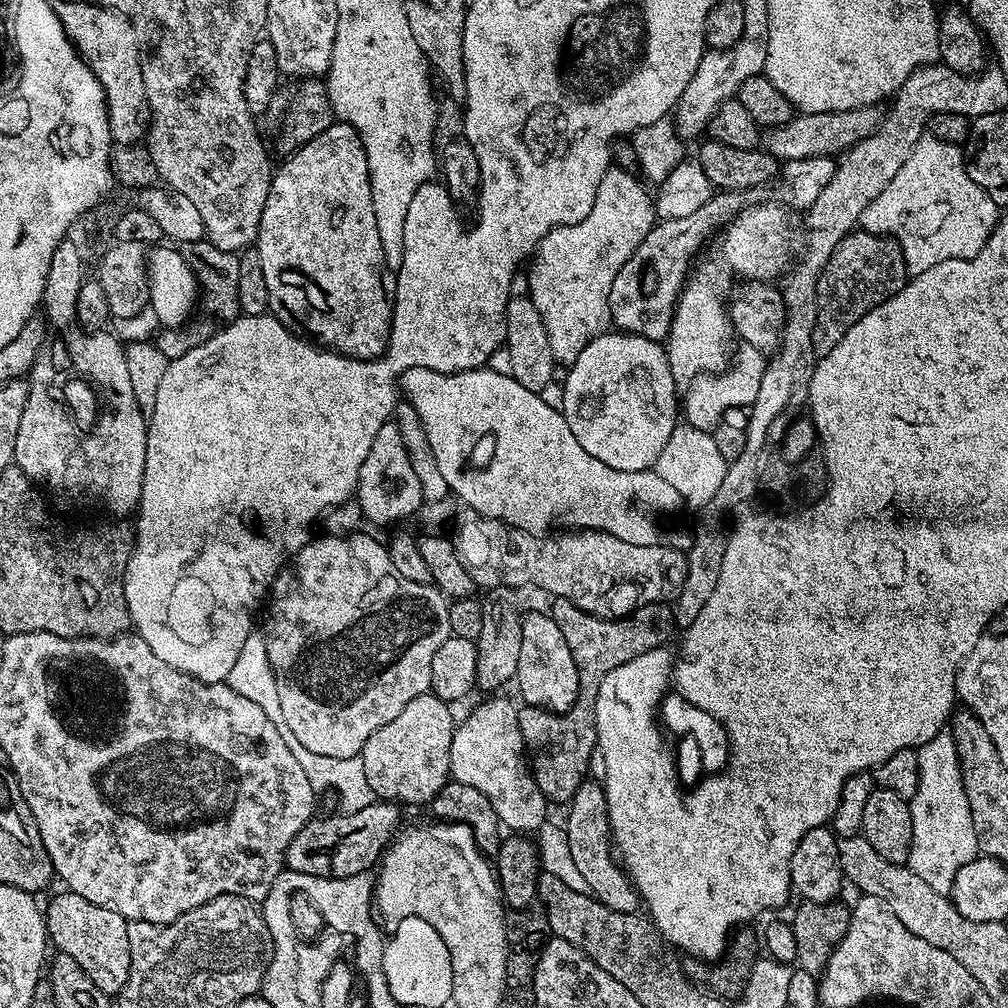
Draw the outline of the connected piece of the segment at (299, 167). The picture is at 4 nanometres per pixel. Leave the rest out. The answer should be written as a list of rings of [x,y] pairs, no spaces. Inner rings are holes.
[[[333,122],[329,128],[322,130],[322,134],[318,134],[318,138],[310,138],[306,146],[296,149],[285,160],[288,161],[281,168],[279,165],[272,173],[270,194],[266,198],[266,210],[262,210],[262,222],[254,245],[256,253],[262,258],[262,274],[266,277],[268,312],[297,336],[303,336],[333,352],[341,352],[355,360],[374,360],[383,356],[388,349],[388,339],[392,333],[396,277],[382,254],[382,238],[378,238],[378,221],[374,219],[374,198],[370,190],[366,150],[362,146],[362,138],[358,138],[354,126]]]

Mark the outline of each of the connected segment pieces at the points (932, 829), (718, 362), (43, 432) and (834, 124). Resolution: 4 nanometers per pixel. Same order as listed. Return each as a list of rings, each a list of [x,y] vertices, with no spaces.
[[[951,731],[934,734],[930,742],[916,749],[918,754],[918,790],[910,801],[914,838],[908,855],[907,867],[918,878],[930,882],[934,890],[944,892],[951,885],[966,862],[976,859],[976,835],[970,818],[970,802],[966,802],[966,790],[962,786],[962,770],[958,762],[958,750],[954,746]]]
[[[693,275],[684,285],[676,304],[676,312],[673,314],[672,328],[669,330],[666,339],[670,370],[677,382],[690,382],[696,376],[705,374],[719,374],[729,367],[730,353],[733,351],[734,331],[729,309],[726,307],[726,300],[719,296],[719,292],[720,288],[716,285],[716,280],[712,276],[695,277]]]
[[[75,331],[64,332],[56,341],[52,340],[32,364],[27,377],[26,410],[22,410],[18,442],[14,442],[14,464],[33,482],[45,489],[48,487],[56,496],[77,500],[80,504],[97,504],[113,512],[116,515],[113,517],[124,518],[128,511],[131,513],[139,505],[142,494],[148,421],[138,402],[134,402],[125,345],[112,334],[104,336]]]
[[[862,104],[859,108],[841,112],[805,112],[793,115],[790,122],[777,124],[763,133],[763,151],[769,152],[780,162],[844,154],[852,145],[869,136],[880,125],[882,119],[880,110],[875,104]]]

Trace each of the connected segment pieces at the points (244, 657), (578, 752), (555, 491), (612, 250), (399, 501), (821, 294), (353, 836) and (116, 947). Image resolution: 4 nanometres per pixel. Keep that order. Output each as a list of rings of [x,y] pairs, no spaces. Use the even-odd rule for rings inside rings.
[[[253,630],[250,638],[246,638],[246,643],[242,646],[242,651],[238,653],[237,660],[234,661],[226,683],[238,694],[242,694],[242,698],[250,698],[250,702],[254,702],[254,706],[260,707],[265,712],[266,718],[270,718],[270,722],[274,722],[278,734],[282,734],[282,742],[286,742],[286,746],[290,746],[294,758],[298,758],[302,770],[306,770],[306,778],[310,778],[312,787],[316,789],[317,793],[324,794],[327,788],[333,788],[340,796],[355,794],[356,780],[358,784],[356,760],[326,758],[322,754],[313,754],[310,750],[306,750],[306,746],[302,746],[302,742],[298,742],[298,738],[294,738],[290,726],[286,726],[286,718],[282,714],[282,702],[278,699],[278,682],[274,682],[274,670],[270,666],[270,658],[266,655],[263,631]]]
[[[555,597],[551,601],[551,616],[558,624],[570,653],[577,663],[580,692],[568,712],[552,712],[540,707],[521,707],[518,722],[526,755],[530,761],[530,771],[536,780],[538,790],[553,805],[567,805],[574,798],[581,781],[589,773],[588,759],[593,759],[596,747],[596,695],[602,678],[610,670],[630,662],[638,654],[651,648],[667,645],[668,635],[674,629],[674,612],[667,603],[647,604],[629,612],[627,616],[615,620],[601,620],[574,606],[568,599]]]
[[[487,366],[483,368],[471,368],[465,372],[439,372],[429,368],[411,368],[400,375],[398,381],[399,391],[407,403],[418,410],[418,418],[422,418],[422,430],[426,430],[426,439],[430,442],[430,450],[434,450],[434,458],[438,462],[438,471],[442,473],[442,478],[446,478],[448,491],[453,497],[457,496],[464,504],[469,504],[475,515],[488,516],[492,520],[500,520],[503,524],[512,524],[515,528],[520,528],[523,532],[533,534],[544,534],[549,530],[591,530],[594,532],[605,532],[622,542],[630,542],[630,546],[670,546],[686,550],[692,545],[692,533],[686,527],[676,524],[676,511],[682,508],[682,501],[678,490],[670,486],[654,470],[647,472],[631,472],[630,470],[614,470],[614,466],[606,466],[606,462],[598,462],[598,458],[593,458],[582,450],[582,445],[578,438],[570,430],[566,422],[563,411],[555,403],[547,404],[541,393],[534,390],[526,390],[522,382],[518,382],[510,376],[496,374],[494,370]],[[489,432],[496,439],[496,449],[492,452],[492,461],[485,466],[481,472],[464,472],[464,448],[472,448],[484,435]]]
[[[613,166],[602,178],[602,186],[598,186],[598,194],[594,198],[590,214],[586,214],[586,218],[582,218],[582,222],[577,224],[561,224],[542,238],[527,265],[529,268],[526,295],[534,302],[534,310],[538,310],[542,326],[546,326],[546,338],[550,338],[550,354],[557,365],[570,366],[576,361],[578,354],[586,350],[591,340],[609,331],[612,324],[609,307],[610,286],[613,285],[618,270],[625,266],[657,221],[653,193],[647,192],[630,173],[623,172],[619,166]]]
[[[386,423],[382,430],[378,430],[370,446],[370,454],[366,454],[366,462],[362,462],[354,500],[360,506],[363,519],[368,522],[373,520],[376,524],[396,524],[407,516],[415,517],[421,511],[425,503],[422,485],[414,474],[414,466],[410,466],[410,454],[406,454],[396,423]]]
[[[863,230],[849,232],[842,242],[838,242],[838,246],[834,246],[834,254],[830,254],[830,262],[826,262],[818,278],[818,318],[814,326],[817,357],[830,354],[830,350],[842,342],[846,330],[850,330],[858,318],[898,294],[898,290],[902,290],[909,279],[908,263],[896,239],[875,236]]]
[[[392,802],[372,803],[376,804],[368,804],[357,812],[308,820],[284,851],[286,868],[315,878],[350,878],[375,869],[401,827],[401,809]]]
[[[60,890],[60,893],[49,902],[48,908],[46,904],[44,926],[51,947],[53,944],[56,952],[70,954],[70,958],[74,958],[74,962],[78,962],[78,966],[82,966],[82,970],[86,970],[90,982],[94,982],[94,986],[98,986],[98,990],[102,990],[110,997],[115,997],[124,989],[130,978],[130,938],[128,937],[128,921],[122,914],[118,914],[114,910],[106,910],[106,906],[86,902],[86,898],[82,898],[82,894]]]

